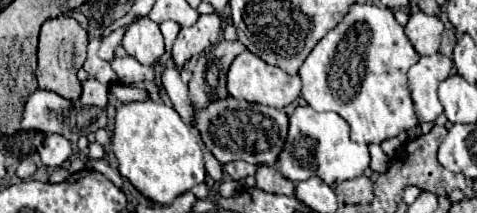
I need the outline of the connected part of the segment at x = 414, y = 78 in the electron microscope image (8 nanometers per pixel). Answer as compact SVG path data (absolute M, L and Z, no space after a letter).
M444 54L422 56L408 70L412 100L420 122L434 122L444 112L436 96L436 90L438 84L450 76L450 72L452 72L452 60L446 58Z

